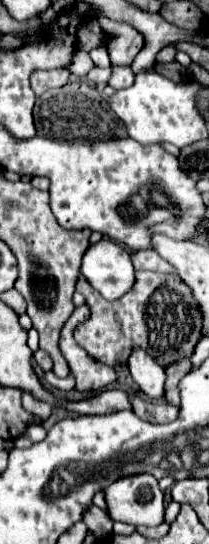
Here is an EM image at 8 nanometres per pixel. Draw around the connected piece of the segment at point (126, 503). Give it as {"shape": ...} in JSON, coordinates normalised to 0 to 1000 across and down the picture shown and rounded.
{"shape":[[[727,871],[593,875],[498,901],[517,949],[632,967],[756,967],[785,952],[785,908]]]}

